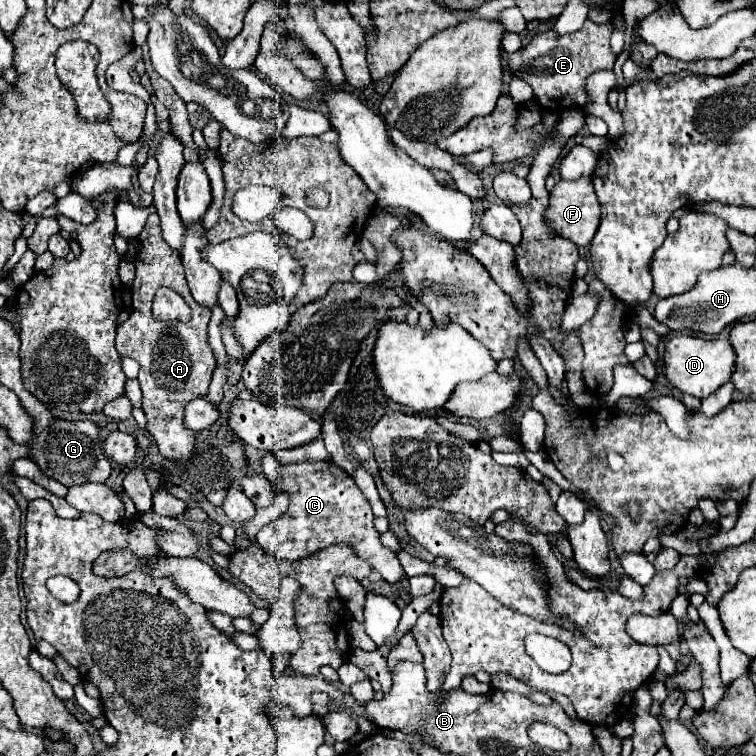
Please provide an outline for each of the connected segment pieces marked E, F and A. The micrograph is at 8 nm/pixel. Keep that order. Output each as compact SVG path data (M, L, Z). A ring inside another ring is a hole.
M590 19L576 33L558 35L550 29L550 31L538 33L526 47L512 53L510 65L504 65L504 69L508 69L512 77L520 77L522 81L526 81L532 87L534 97L544 109L554 113L558 113L560 107L578 109L588 103L588 95L584 89L586 77L590 77L596 71L614 67L610 35L612 35L612 23L596 25Z
M576 179L576 181L558 181L550 191L550 205L544 211L544 221L548 227L564 239L570 239L576 247L590 245L592 237L600 225L600 203L596 199L592 179Z
M156 213L148 215L142 233L136 239L140 241L140 249L134 257L136 277L132 283L132 313L130 319L118 327L116 349L120 355L132 357L140 363L138 381L142 389L142 411L146 415L148 435L156 439L156 445L166 459L180 461L192 455L196 443L194 441L196 433L188 431L182 425L184 405L208 393L208 385L216 369L216 357L208 343L210 309L192 299L184 279L184 267L180 263L180 255L164 241L160 231L160 219ZM160 287L172 287L190 305L192 311L190 321L162 323L152 317L152 301Z

